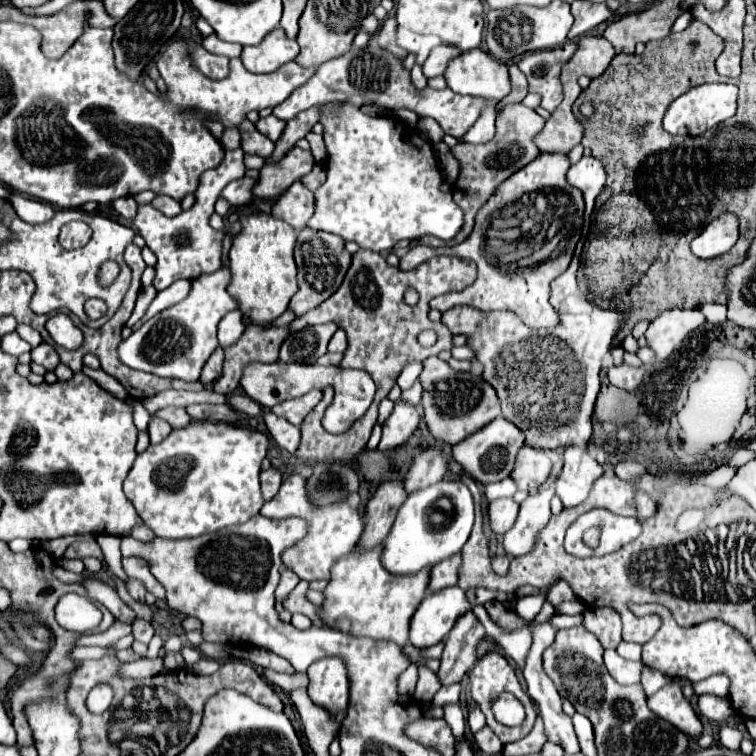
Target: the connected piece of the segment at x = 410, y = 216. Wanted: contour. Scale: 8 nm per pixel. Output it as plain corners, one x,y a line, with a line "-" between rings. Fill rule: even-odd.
347,102
325,104
321,110
327,146
327,180
317,188
317,210
309,220
309,228
339,234
343,240
353,240
361,248
385,252
403,238
437,236
443,242
453,240
463,226
463,210
455,204
451,192
441,190
441,172
427,138
405,128
397,118
367,116

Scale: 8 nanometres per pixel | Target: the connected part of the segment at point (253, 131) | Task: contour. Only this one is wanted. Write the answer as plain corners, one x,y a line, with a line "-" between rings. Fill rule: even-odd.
249,120
241,122
239,130
241,130
241,148
243,148
243,152
257,154
264,159
268,159
272,155
275,143
269,140
265,134
261,134

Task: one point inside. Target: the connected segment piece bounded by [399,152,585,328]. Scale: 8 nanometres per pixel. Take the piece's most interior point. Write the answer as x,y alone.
525,236

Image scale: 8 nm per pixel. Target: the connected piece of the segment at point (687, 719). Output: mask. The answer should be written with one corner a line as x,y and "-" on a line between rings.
677,680
667,682
661,690
657,690
653,696
649,696
647,704
659,718
685,730
685,734
689,734
689,736
701,734
701,720
697,718
689,700
683,696

